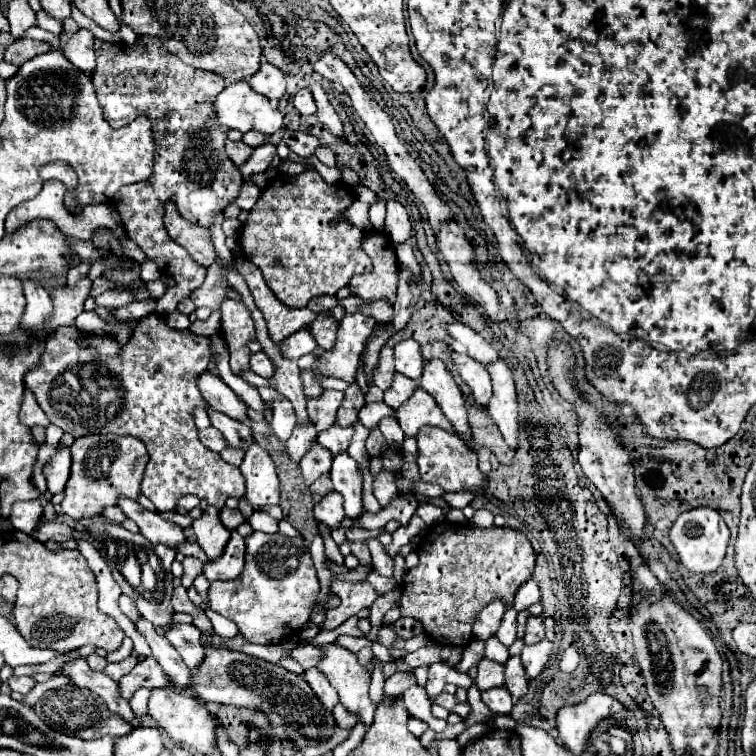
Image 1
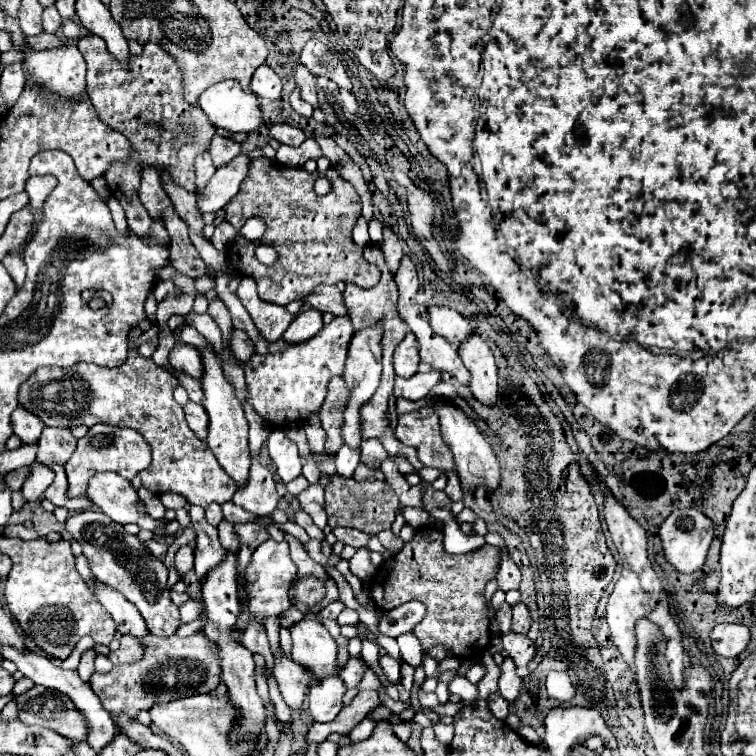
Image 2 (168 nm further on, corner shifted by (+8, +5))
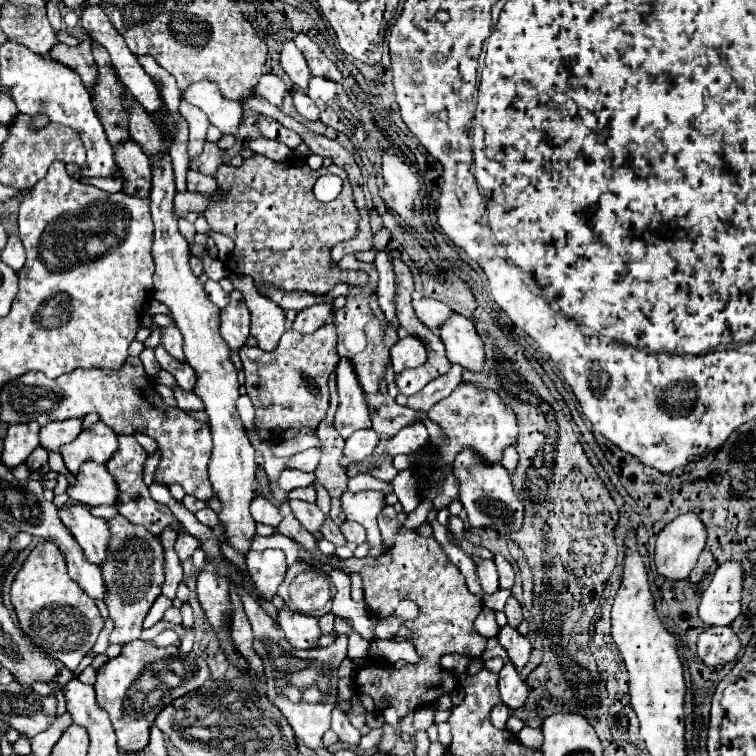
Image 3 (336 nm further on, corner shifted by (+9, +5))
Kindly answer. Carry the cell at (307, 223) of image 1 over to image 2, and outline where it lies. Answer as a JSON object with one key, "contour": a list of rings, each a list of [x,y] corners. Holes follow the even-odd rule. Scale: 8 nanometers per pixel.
{"contour":[[[256,158],[250,162],[250,172],[244,178],[240,192],[230,200],[226,210],[226,220],[240,230],[250,216],[260,216],[266,222],[266,234],[258,242],[248,242],[238,236],[232,246],[232,256],[240,274],[256,278],[258,294],[262,300],[272,304],[288,304],[292,300],[302,300],[320,284],[354,282],[360,288],[372,288],[380,280],[380,270],[366,262],[362,248],[352,240],[352,228],[360,216],[360,196],[340,174],[330,168],[328,180],[332,182],[332,192],[318,196],[314,192],[316,174],[308,174],[302,168],[290,166],[270,166],[268,158]],[[274,244],[278,250],[278,262],[272,268],[262,266],[254,250],[244,250],[246,246]]]}

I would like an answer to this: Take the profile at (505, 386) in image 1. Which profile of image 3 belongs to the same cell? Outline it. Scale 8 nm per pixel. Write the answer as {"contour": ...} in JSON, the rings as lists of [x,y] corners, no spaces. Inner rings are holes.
{"contour":[[[453,314],[443,326],[439,326],[439,336],[447,346],[447,358],[471,372],[479,372],[485,364],[483,342],[473,326],[473,322],[461,314]]]}

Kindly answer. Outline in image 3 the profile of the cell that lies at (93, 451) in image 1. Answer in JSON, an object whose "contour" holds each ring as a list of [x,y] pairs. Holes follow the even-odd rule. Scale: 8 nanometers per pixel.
{"contour":[[[97,422],[91,428],[83,430],[69,444],[63,444],[59,452],[63,456],[67,470],[75,474],[83,462],[105,464],[115,454],[117,446],[119,444],[117,444],[115,432],[107,424]]]}

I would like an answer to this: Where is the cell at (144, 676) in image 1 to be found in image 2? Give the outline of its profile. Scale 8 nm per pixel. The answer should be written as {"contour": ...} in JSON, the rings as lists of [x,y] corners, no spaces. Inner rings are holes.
{"contour":[[[192,634],[186,638],[148,636],[142,660],[134,664],[114,666],[108,674],[92,674],[90,684],[102,700],[102,706],[112,714],[126,714],[136,718],[138,710],[150,710],[156,702],[170,702],[192,694],[210,694],[220,686],[220,648],[208,640],[206,634]]]}

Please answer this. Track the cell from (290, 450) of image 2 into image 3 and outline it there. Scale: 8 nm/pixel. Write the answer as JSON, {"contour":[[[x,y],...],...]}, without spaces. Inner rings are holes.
{"contour":[[[283,470],[281,478],[279,478],[279,488],[285,492],[291,492],[295,488],[301,486],[311,486],[315,480],[313,474],[305,474],[305,472],[295,472],[295,470]]]}

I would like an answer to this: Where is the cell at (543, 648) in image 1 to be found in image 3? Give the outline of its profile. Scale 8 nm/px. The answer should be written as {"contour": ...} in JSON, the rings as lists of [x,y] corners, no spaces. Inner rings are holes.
{"contour":[[[507,624],[507,626],[501,628],[497,640],[499,640],[501,646],[509,652],[509,658],[511,658],[511,662],[515,664],[515,668],[521,670],[521,668],[527,664],[529,654],[531,654],[531,642],[529,642],[529,638],[523,636],[523,634],[519,634],[517,628],[511,628],[511,626]]]}

